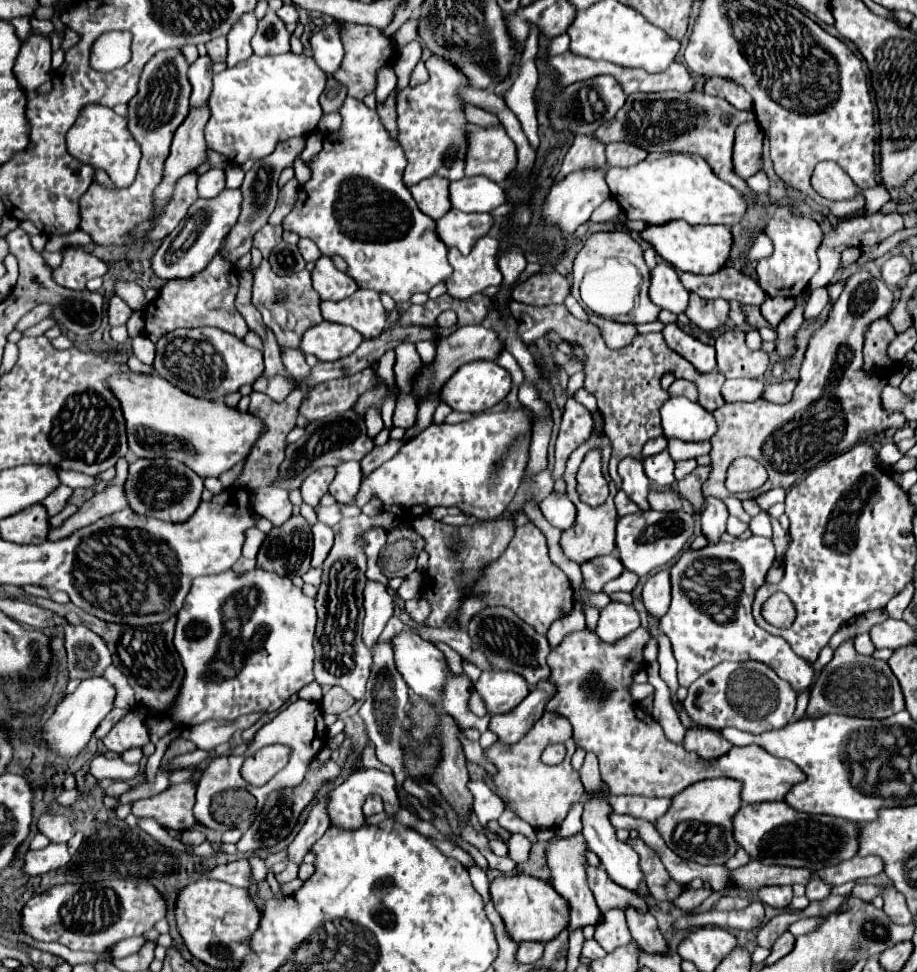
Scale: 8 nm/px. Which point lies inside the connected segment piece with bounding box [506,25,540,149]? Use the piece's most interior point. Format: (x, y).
(520, 97)

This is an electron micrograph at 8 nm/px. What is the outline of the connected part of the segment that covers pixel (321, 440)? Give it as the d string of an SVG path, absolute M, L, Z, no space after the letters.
M348 411L338 419L312 421L306 425L306 435L286 447L286 459L280 465L280 473L278 473L278 479L274 481L274 485L288 489L288 491L298 489L302 485L304 477L308 477L308 473L316 471L320 467L326 467L326 465L336 467L342 461L350 461L350 459L362 461L362 457L366 453L370 453L372 449L374 449L374 439L368 437L364 419L360 415L356 415L354 411Z

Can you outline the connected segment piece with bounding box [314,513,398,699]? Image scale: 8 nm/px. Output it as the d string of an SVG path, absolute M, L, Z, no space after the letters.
M380 513L376 517L358 515L352 519L342 519L338 525L334 525L334 547L324 561L322 569L322 583L318 587L316 595L316 611L318 611L318 623L316 623L316 637L314 637L314 651L316 651L316 663L314 663L314 675L320 685L332 687L340 685L356 699L364 697L366 679L370 675L372 655L370 649L364 645L360 637L360 625L364 619L364 607L362 607L362 591L366 583L366 555L356 545L356 537L372 527L384 527L390 531L394 525L398 525L398 519L392 513Z

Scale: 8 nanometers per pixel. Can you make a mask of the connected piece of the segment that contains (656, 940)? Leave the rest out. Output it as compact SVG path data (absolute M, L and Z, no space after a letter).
M628 909L626 921L632 933L632 939L646 951L646 953L666 953L666 941L656 927L656 919L652 913L636 913L636 909Z

